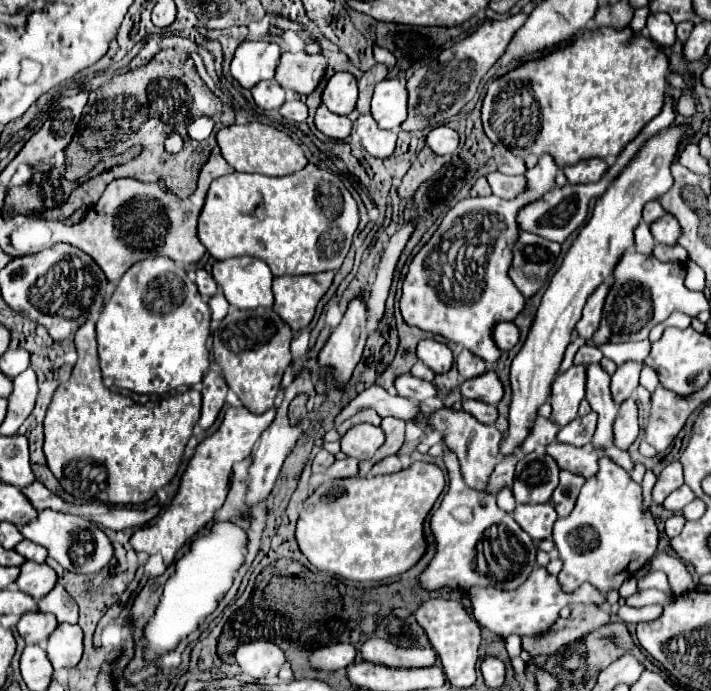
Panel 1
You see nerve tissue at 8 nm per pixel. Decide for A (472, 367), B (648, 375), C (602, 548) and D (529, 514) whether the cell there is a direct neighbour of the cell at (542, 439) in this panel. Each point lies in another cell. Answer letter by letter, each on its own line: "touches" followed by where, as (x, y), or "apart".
A: apart
B: apart
C: apart
D: apart

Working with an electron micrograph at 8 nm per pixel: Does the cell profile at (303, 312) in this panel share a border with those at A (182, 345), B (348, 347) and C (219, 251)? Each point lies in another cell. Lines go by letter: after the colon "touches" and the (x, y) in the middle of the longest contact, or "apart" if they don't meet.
A: apart
B: apart
C: touches (304, 274)

